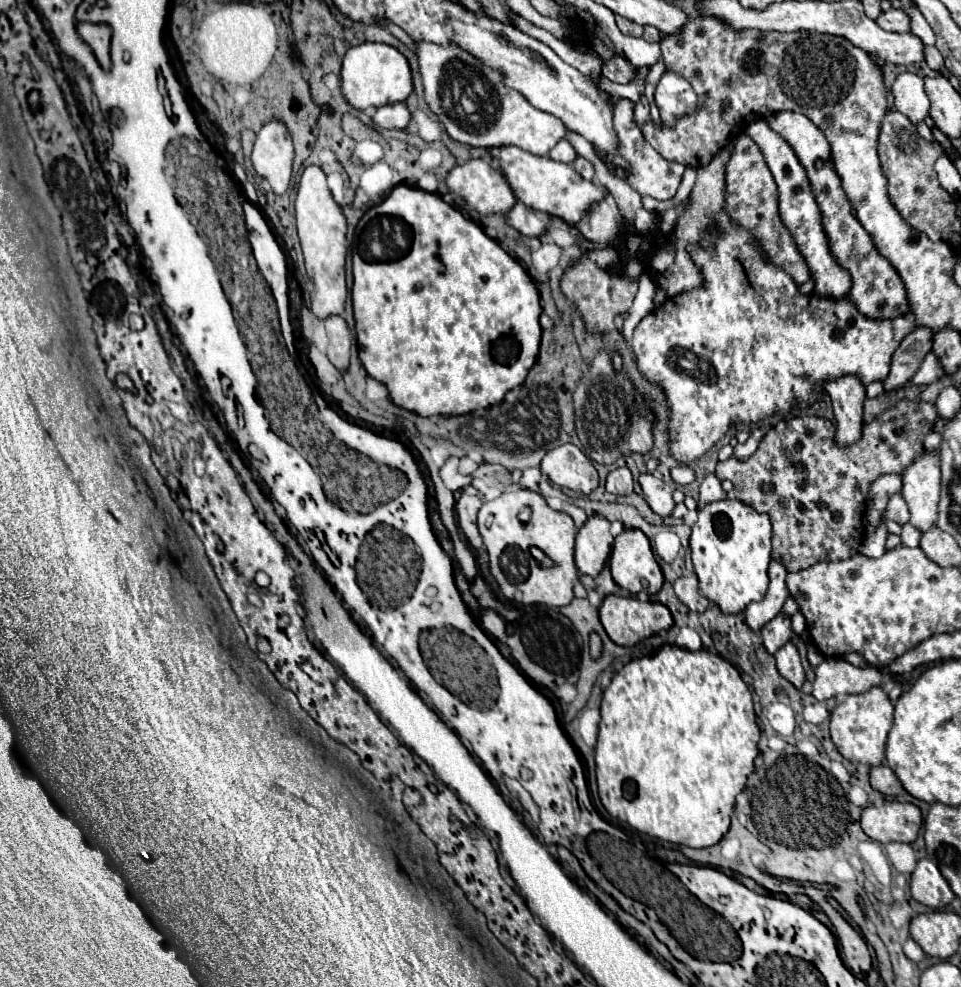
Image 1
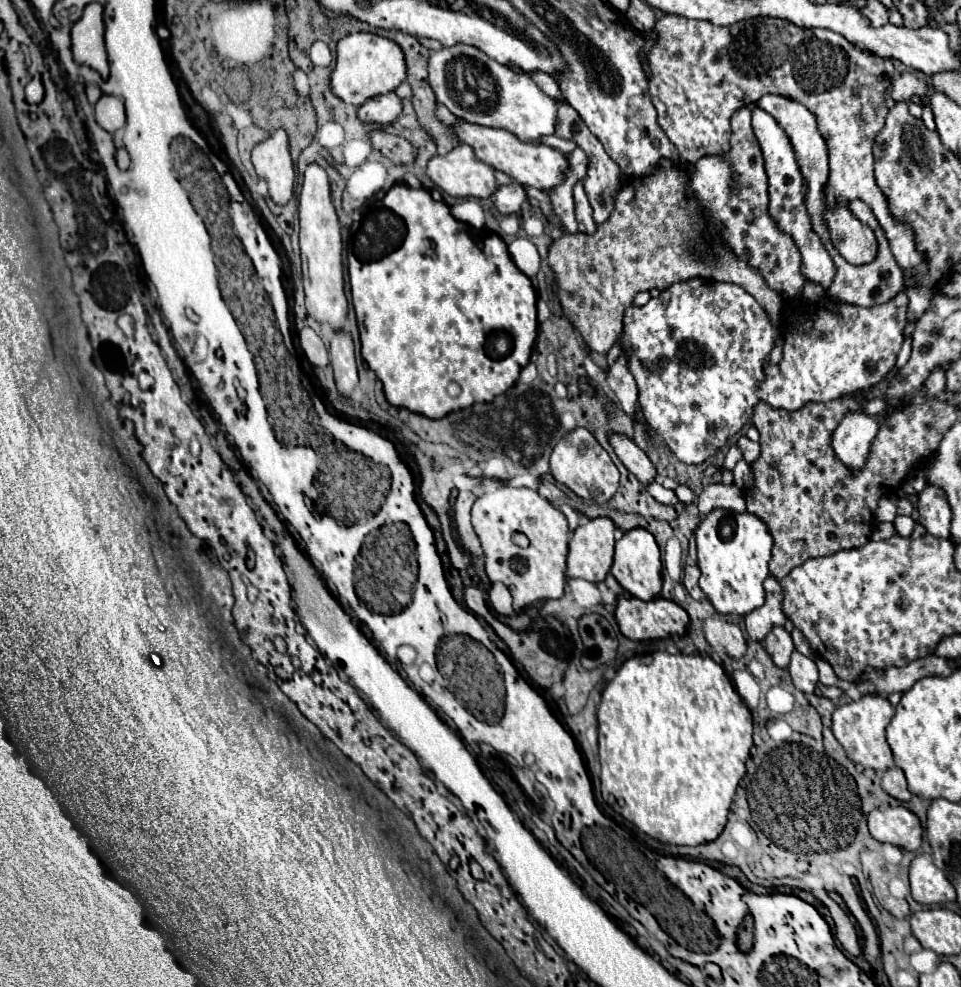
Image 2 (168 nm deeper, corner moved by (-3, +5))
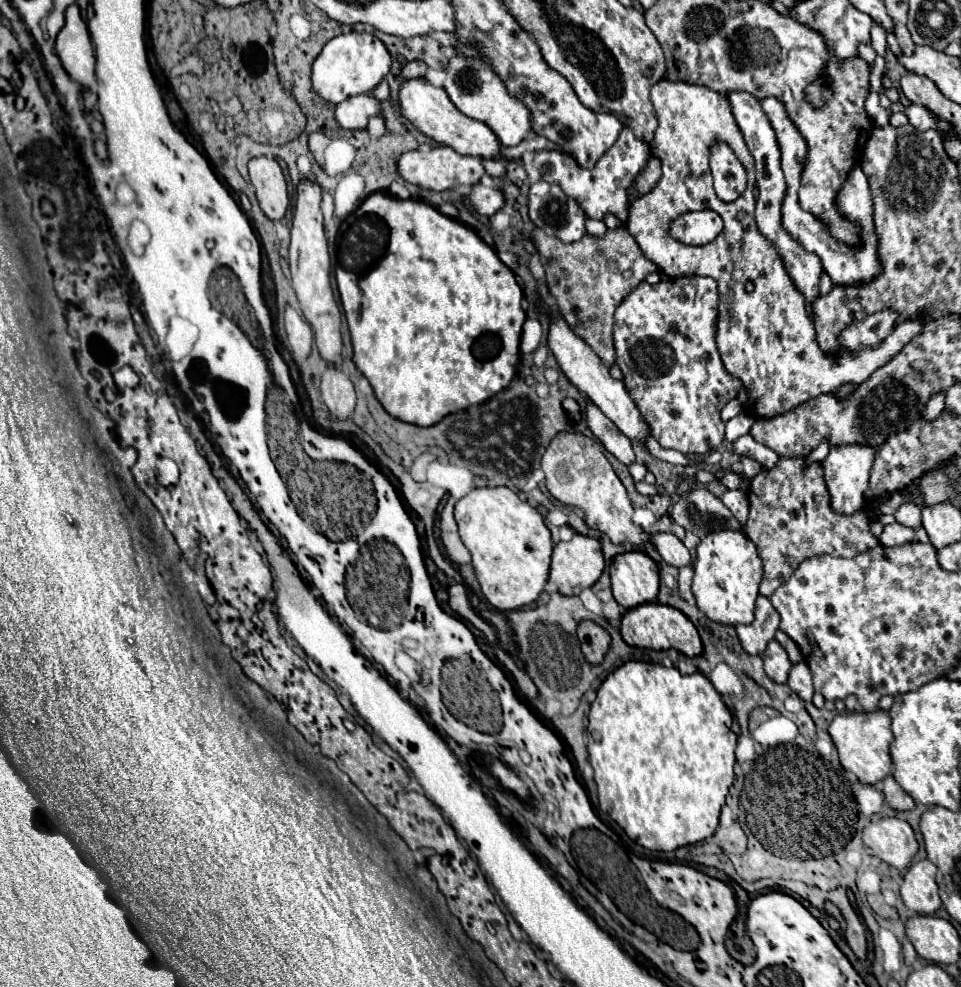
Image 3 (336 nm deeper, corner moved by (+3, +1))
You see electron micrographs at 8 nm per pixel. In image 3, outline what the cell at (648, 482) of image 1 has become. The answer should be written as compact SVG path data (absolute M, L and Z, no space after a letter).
M588 403L586 409L588 415L588 427L590 431L602 441L602 445L626 467L634 463L634 449L630 439L592 403Z

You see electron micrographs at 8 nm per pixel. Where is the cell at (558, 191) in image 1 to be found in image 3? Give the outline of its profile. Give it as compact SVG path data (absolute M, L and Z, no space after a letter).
M422 79L404 81L400 87L400 109L402 115L416 125L424 135L432 137L436 143L444 143L452 147L456 153L466 157L480 157L480 159L496 159L496 161L508 161L502 155L502 145L498 143L498 137L492 133L492 129L480 121L468 119L462 115L444 95L444 89L432 87L430 83Z

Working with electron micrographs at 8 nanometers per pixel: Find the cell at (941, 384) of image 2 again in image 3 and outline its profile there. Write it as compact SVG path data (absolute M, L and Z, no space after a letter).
M938 391L938 393L934 393L934 395L928 399L924 417L926 417L926 419L936 419L942 411L944 411L944 393Z

